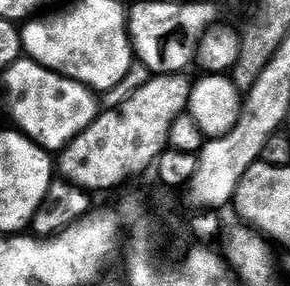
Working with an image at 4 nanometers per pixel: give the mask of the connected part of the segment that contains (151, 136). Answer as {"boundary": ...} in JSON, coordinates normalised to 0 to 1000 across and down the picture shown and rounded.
{"boundary":[[[528,262],[486,318],[431,346],[417,374],[355,381],[290,465],[248,486],[197,549],[197,605],[269,661],[383,661],[459,605],[486,605],[545,566],[579,517],[576,472],[593,427],[648,392],[662,287],[631,262]]]}

